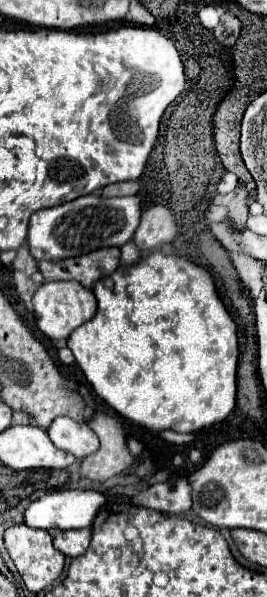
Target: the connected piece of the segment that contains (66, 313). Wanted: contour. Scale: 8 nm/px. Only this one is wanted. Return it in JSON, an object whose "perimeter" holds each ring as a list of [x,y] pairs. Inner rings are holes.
{"perimeter":[[[51,281],[43,283],[35,295],[33,295],[33,307],[35,307],[35,317],[39,329],[49,337],[49,339],[67,339],[79,325],[89,321],[95,311],[97,311],[97,301],[91,289],[81,287],[77,281]]]}

